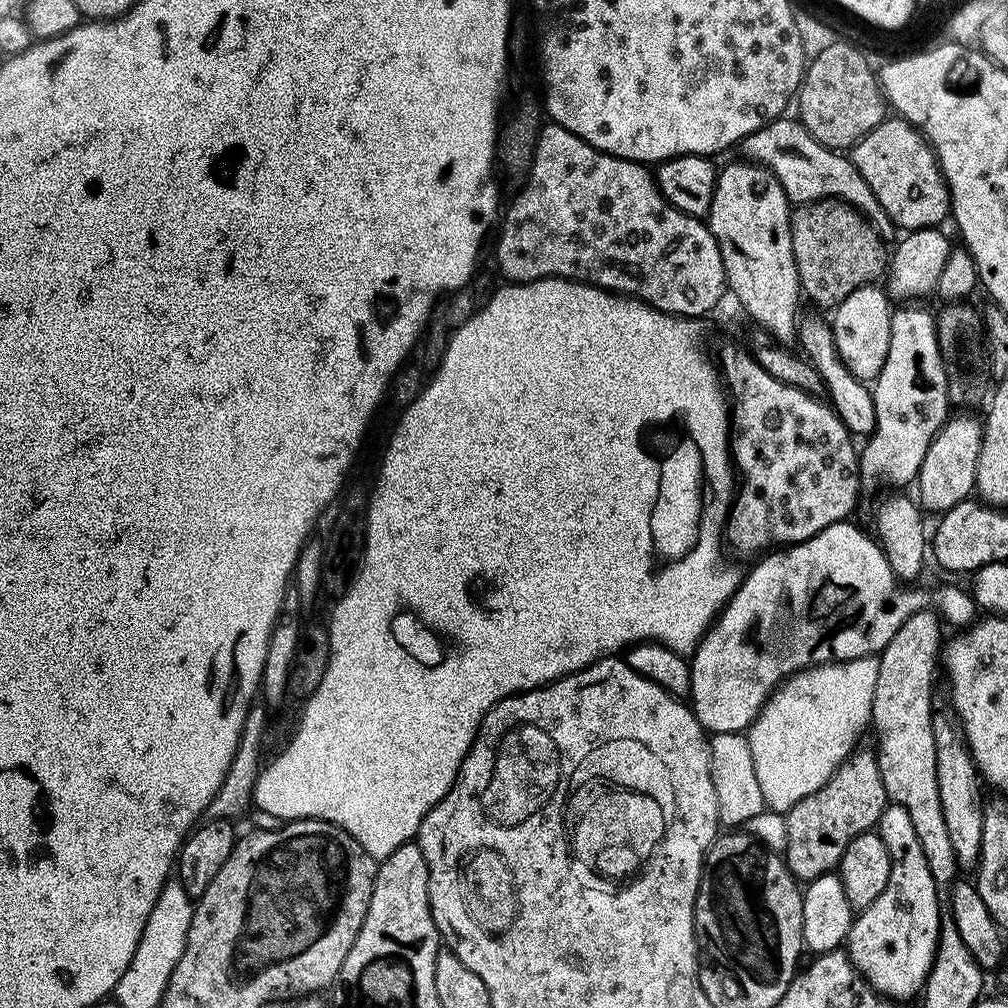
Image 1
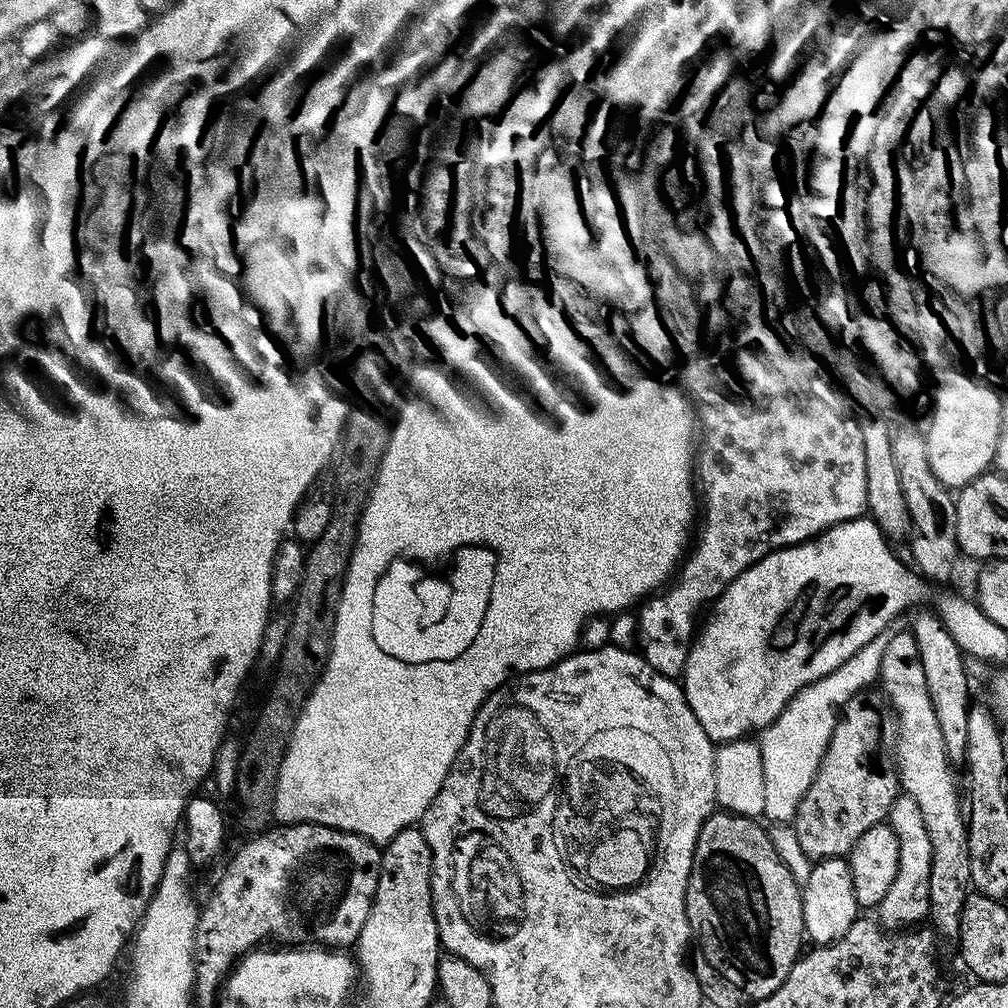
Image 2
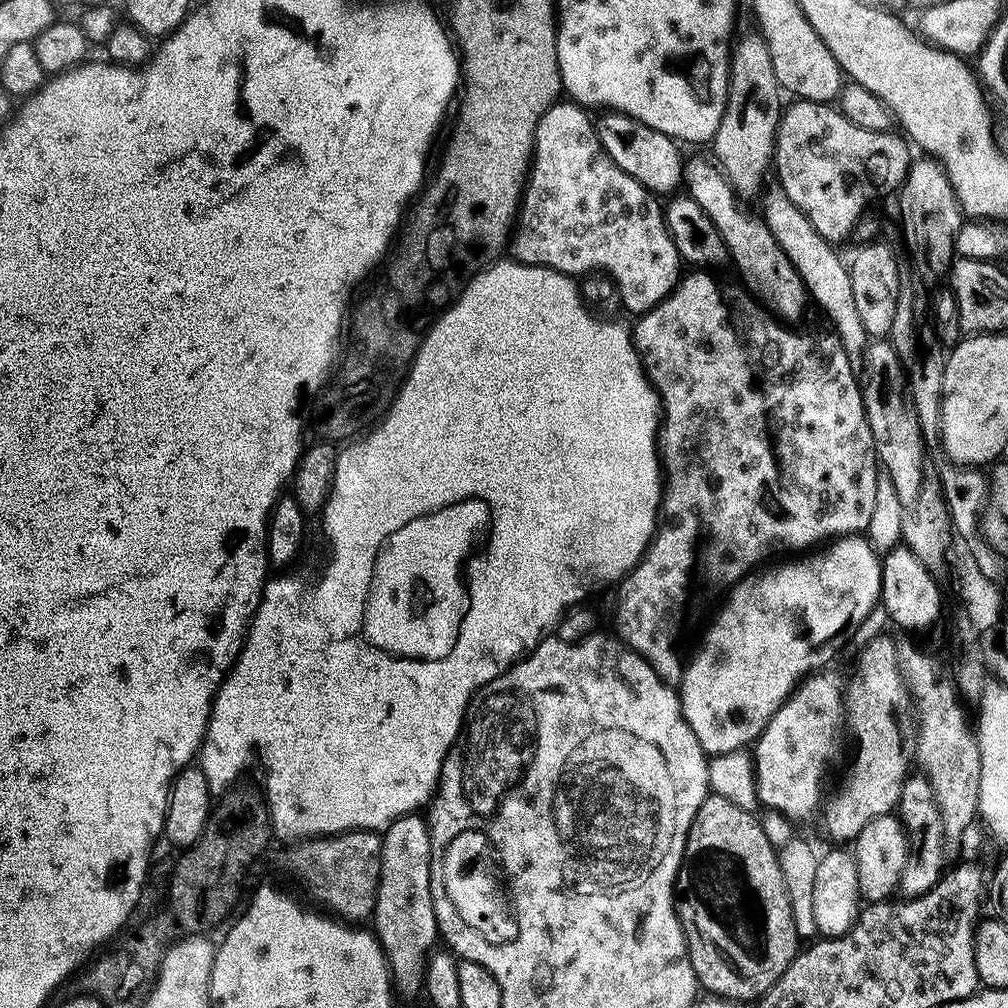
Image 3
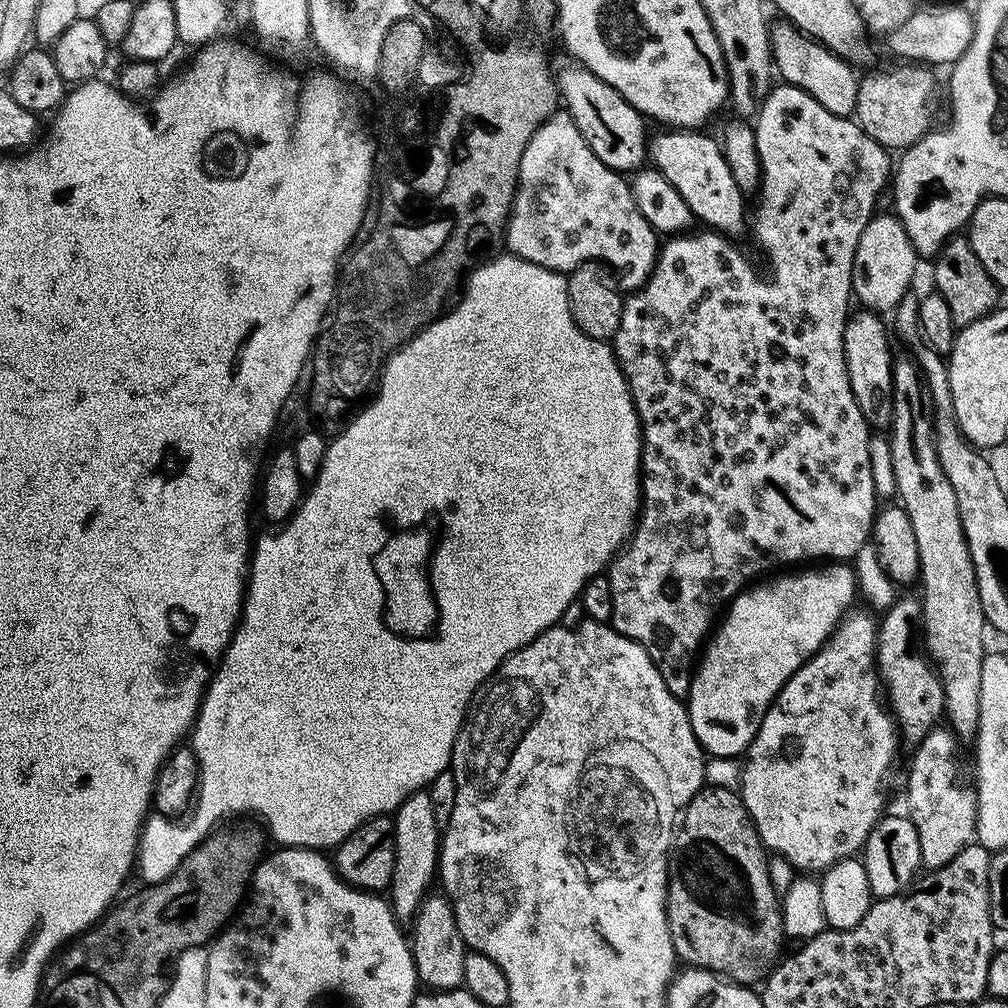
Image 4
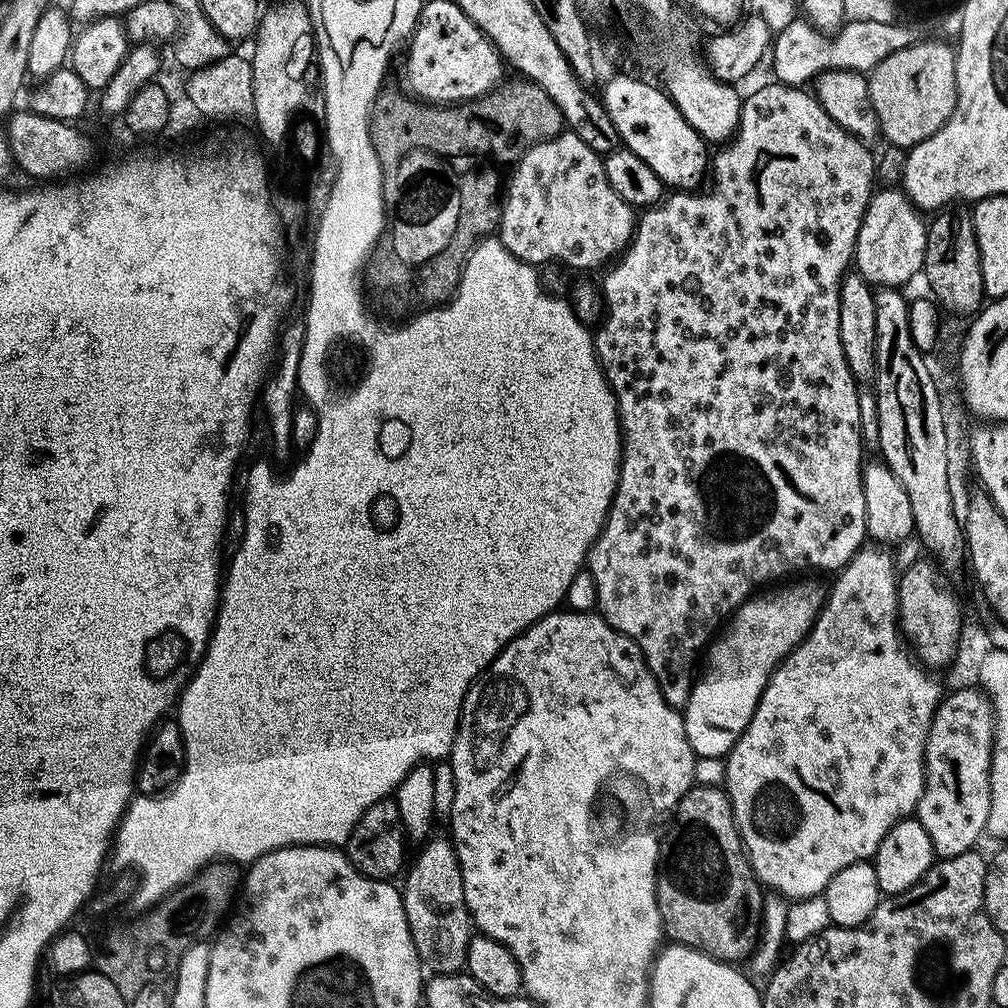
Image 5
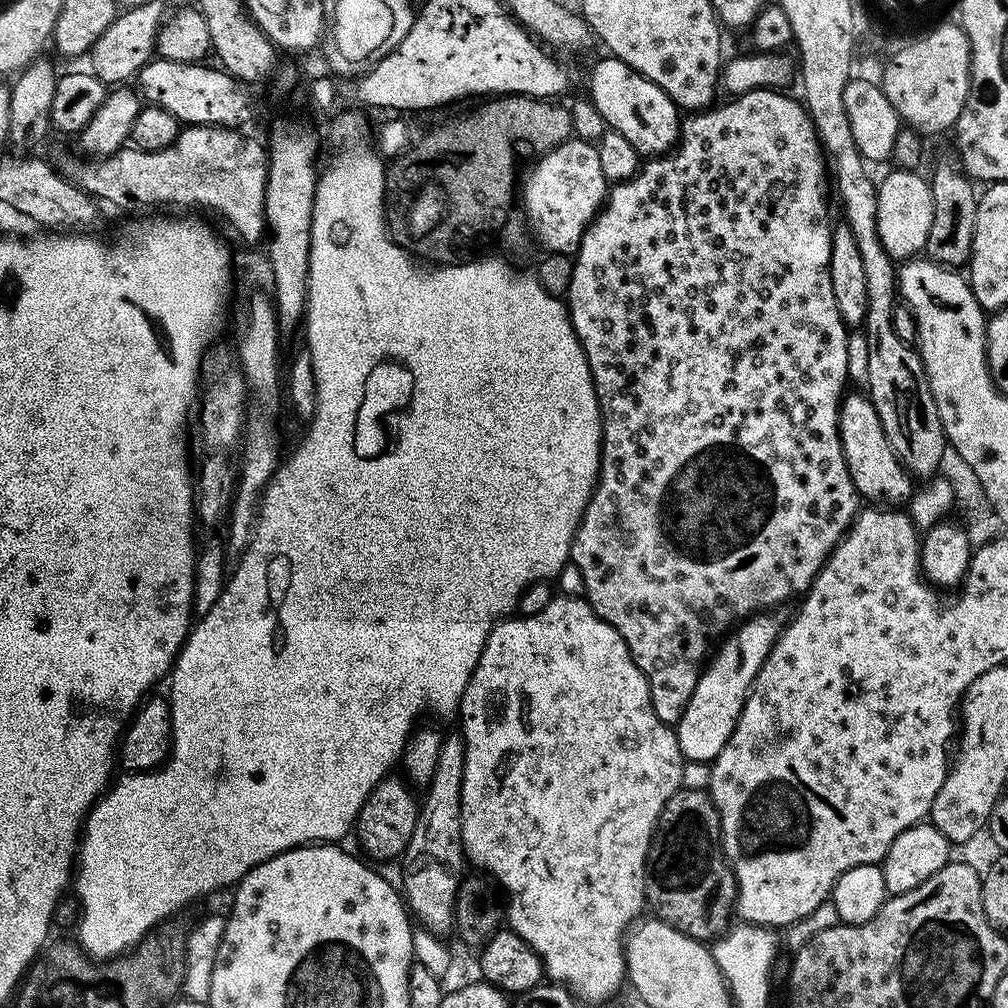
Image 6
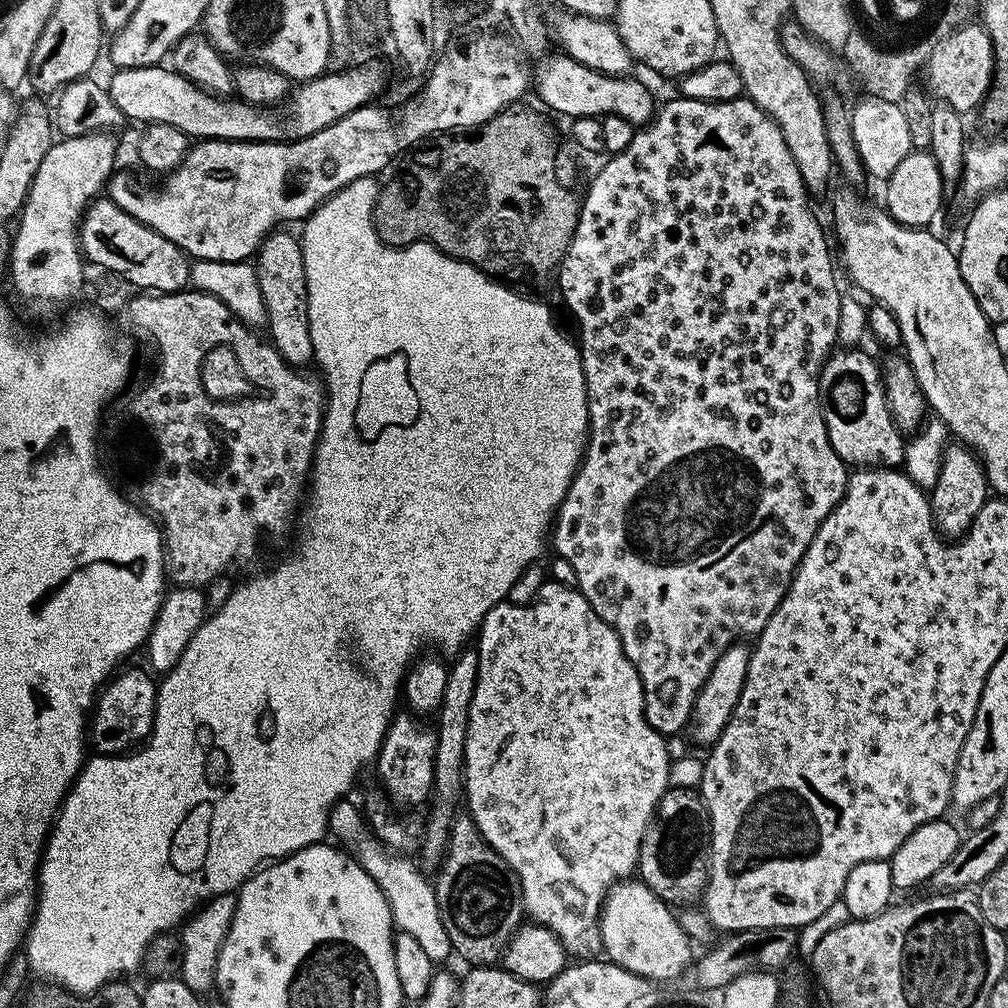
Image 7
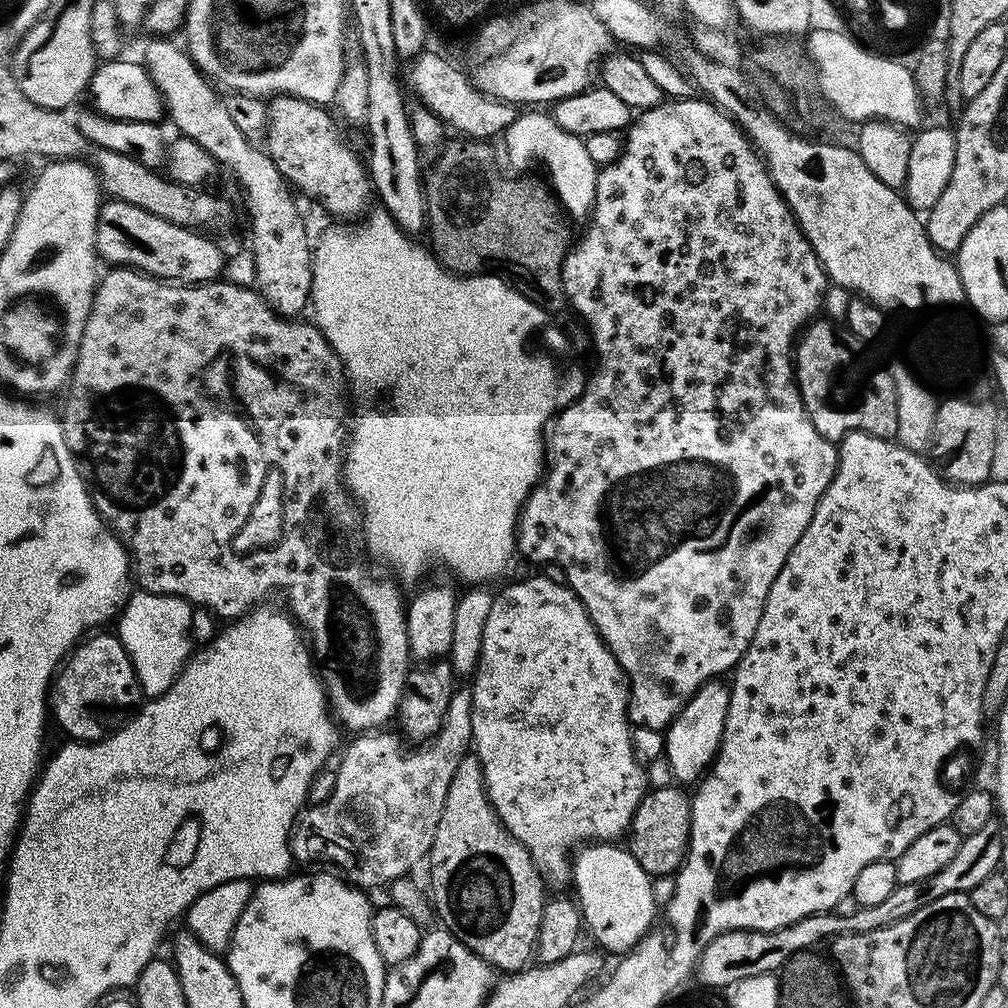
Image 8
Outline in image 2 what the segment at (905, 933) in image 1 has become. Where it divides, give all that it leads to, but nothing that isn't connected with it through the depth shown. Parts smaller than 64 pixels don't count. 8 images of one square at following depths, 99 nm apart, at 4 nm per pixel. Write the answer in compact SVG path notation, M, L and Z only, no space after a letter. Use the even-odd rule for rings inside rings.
M897 796L890 806L886 823L894 830L894 838L898 838L898 874L894 874L894 882L890 890L886 890L886 898L882 898L878 919L885 929L908 930L929 915L930 858L934 858L934 849L930 846L926 822L922 822L922 810L918 810L914 798Z

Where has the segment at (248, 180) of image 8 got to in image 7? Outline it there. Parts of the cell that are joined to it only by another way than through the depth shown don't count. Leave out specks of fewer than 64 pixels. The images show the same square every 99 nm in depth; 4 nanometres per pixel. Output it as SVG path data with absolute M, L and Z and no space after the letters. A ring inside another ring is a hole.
M274 230L260 245L254 257L258 285L262 290L267 316L266 331L272 335L276 356L293 368L300 370L304 364L312 364L312 339L310 338L310 318L308 317L308 287L306 286L306 266L304 250L299 239L288 232Z

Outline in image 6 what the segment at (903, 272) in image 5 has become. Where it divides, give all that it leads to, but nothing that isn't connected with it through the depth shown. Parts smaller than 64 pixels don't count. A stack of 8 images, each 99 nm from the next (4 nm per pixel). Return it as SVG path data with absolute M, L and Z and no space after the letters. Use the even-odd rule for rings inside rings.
M892 170L892 173L883 181L879 181L876 190L876 221L878 222L878 238L886 250L886 254L893 261L903 262L909 258L916 258L925 251L927 234L930 233L930 224L933 221L934 209L931 202L931 186L927 179L920 177L919 171Z

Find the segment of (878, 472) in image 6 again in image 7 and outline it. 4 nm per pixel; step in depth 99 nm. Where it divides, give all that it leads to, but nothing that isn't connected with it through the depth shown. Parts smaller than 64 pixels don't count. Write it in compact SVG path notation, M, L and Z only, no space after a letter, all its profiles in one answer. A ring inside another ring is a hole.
M855 347L833 351L820 372L820 413L826 422L826 434L830 438L830 446L834 446L838 458L842 458L845 465L899 469L904 463L906 436L890 414L881 365L877 361L875 364L866 353L860 351Z

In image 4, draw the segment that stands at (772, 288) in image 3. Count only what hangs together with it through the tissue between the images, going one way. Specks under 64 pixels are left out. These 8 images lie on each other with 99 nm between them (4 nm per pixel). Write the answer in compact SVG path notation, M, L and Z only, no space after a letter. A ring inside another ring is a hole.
M660 130L650 140L650 160L659 172L682 194L686 206L690 206L693 217L709 229L723 232L725 236L735 237L740 227L745 227L745 193L734 182L730 166L726 162L719 139L703 136L700 130Z

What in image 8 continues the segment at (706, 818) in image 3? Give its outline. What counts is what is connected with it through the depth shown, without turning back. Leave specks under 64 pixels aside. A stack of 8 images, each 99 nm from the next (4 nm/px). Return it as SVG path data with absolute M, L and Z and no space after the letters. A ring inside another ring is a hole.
M680 786L653 788L645 791L634 814L632 827L626 833L626 847L649 876L672 876L684 863L684 856L688 853L691 826L692 801L689 793Z

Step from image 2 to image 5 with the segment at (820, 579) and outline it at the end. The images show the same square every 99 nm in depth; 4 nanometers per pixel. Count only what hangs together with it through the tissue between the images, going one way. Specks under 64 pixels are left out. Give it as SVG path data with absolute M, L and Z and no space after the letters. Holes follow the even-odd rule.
M796 584L793 588L780 588L776 593L768 591L772 590L761 591L745 600L727 621L728 633L725 636L717 635L706 649L708 661L702 664L700 680L698 676L692 685L688 705L682 709L686 734L697 757L727 757L728 751L736 745L738 738L746 730L762 698L762 690L766 690L766 682L771 678L772 671L803 642L826 599L825 589L820 589L816 584Z

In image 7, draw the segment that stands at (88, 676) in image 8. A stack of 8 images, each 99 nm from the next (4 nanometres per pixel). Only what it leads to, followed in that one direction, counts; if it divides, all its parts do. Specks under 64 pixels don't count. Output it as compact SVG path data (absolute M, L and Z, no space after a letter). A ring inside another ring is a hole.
M147 667L117 671L100 689L86 729L97 753L114 756L127 753L147 740L154 726L158 680Z

